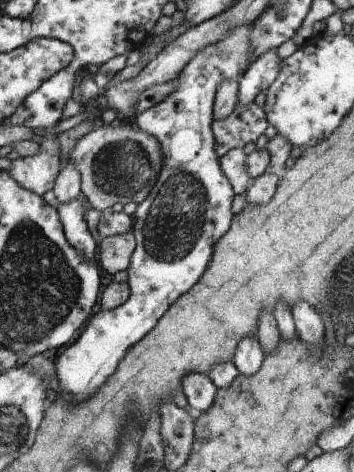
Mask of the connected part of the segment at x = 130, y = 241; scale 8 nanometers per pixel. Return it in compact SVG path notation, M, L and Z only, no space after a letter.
M133 231L122 235L105 237L99 242L101 250L99 250L98 264L101 269L106 270L110 274L128 270L130 267L133 253L137 248L136 236Z

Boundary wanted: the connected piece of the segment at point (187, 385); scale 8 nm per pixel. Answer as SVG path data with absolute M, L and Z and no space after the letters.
M189 373L183 378L183 392L194 413L204 413L214 405L218 388L208 373Z

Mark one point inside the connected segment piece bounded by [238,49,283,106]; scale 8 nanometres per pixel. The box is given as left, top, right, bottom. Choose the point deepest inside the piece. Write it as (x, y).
(264, 72)

